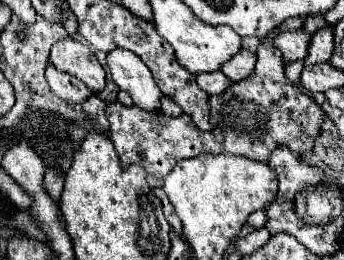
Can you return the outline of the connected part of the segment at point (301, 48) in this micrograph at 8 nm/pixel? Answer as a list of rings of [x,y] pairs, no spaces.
[[[295,30],[295,32],[287,32],[287,34],[279,34],[273,44],[277,44],[277,48],[283,54],[283,64],[289,62],[297,62],[303,60],[307,56],[307,48],[309,48],[309,40],[311,34],[307,34],[305,30]]]

